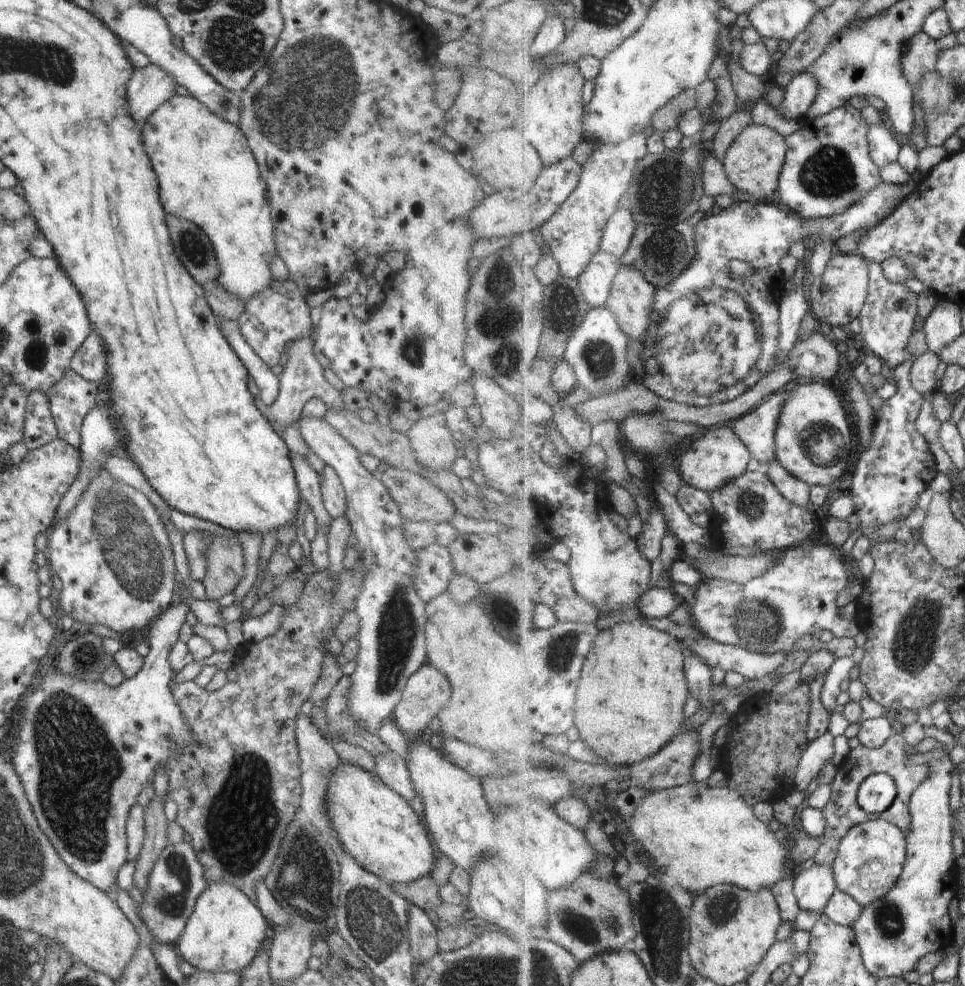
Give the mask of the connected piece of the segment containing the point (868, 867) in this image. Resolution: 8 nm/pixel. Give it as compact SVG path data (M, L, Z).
M880 816L855 827L841 840L838 860L833 868L838 889L868 907L885 899L898 886L908 863L909 836L892 822L890 816Z

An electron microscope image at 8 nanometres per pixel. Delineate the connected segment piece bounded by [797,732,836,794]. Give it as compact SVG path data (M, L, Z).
M830 732L820 736L818 740L814 740L812 744L809 744L808 750L802 758L802 764L798 772L798 789L806 794L808 786L819 779L822 768L833 762L834 756L836 755L835 740Z

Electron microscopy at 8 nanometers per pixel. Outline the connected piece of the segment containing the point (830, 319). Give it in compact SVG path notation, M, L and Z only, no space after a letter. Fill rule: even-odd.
M841 253L830 262L828 270L809 283L809 303L817 320L833 326L847 329L861 313L869 299L871 288L870 262L857 253Z

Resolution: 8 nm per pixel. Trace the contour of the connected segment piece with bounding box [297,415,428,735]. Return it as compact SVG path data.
M302 415L297 421L297 427L301 432L302 438L309 446L309 450L314 452L320 460L323 460L326 466L332 467L340 477L347 500L344 515L347 516L347 521L356 535L358 542L356 548L359 550L360 559L363 560L365 579L363 580L361 591L355 598L354 610L359 616L359 623L361 624L359 633L355 636L359 642L359 657L357 658L358 666L350 676L349 705L351 715L357 720L359 727L364 727L374 735L380 727L382 720L393 716L394 707L401 699L407 680L422 665L428 662L425 639L425 624L427 621L425 617L425 602L418 598L418 595L412 588L411 581L417 558L405 539L403 531L405 518L401 510L377 476L362 466L362 463L359 461L359 452L352 444L343 436L340 436L323 418L311 418Z

